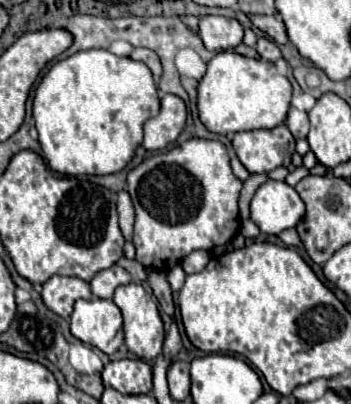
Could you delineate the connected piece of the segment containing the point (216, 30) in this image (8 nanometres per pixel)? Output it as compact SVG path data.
M201 16L199 18L199 36L207 50L213 50L213 52L233 50L243 40L243 26L235 18Z

